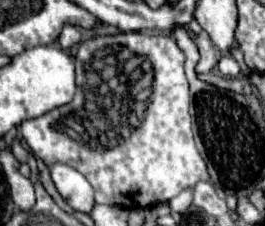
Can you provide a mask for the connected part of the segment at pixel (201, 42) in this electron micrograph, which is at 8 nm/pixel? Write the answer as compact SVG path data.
M200 32L196 36L196 46L200 50L200 62L196 64L196 74L210 72L214 68L214 64L218 62L218 54L216 54L216 48L212 46L212 42L208 40L206 32Z

